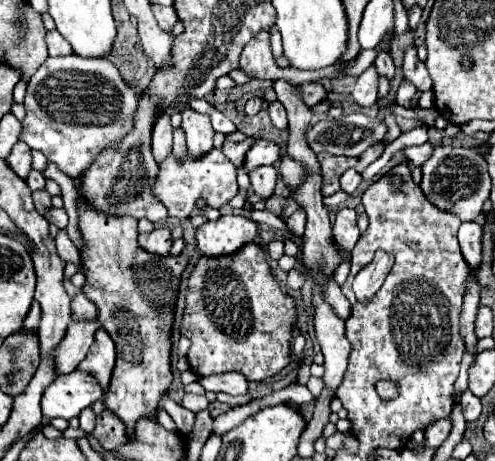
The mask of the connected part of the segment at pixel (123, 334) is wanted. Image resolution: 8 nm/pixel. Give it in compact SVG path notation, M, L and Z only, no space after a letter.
M79 202L79 228L85 242L81 250L87 276L83 292L95 302L101 326L117 344L117 364L103 402L125 422L127 434L131 434L135 420L155 416L159 400L173 380L169 368L173 304L187 258L147 254L137 244L135 218L99 214L85 202Z

